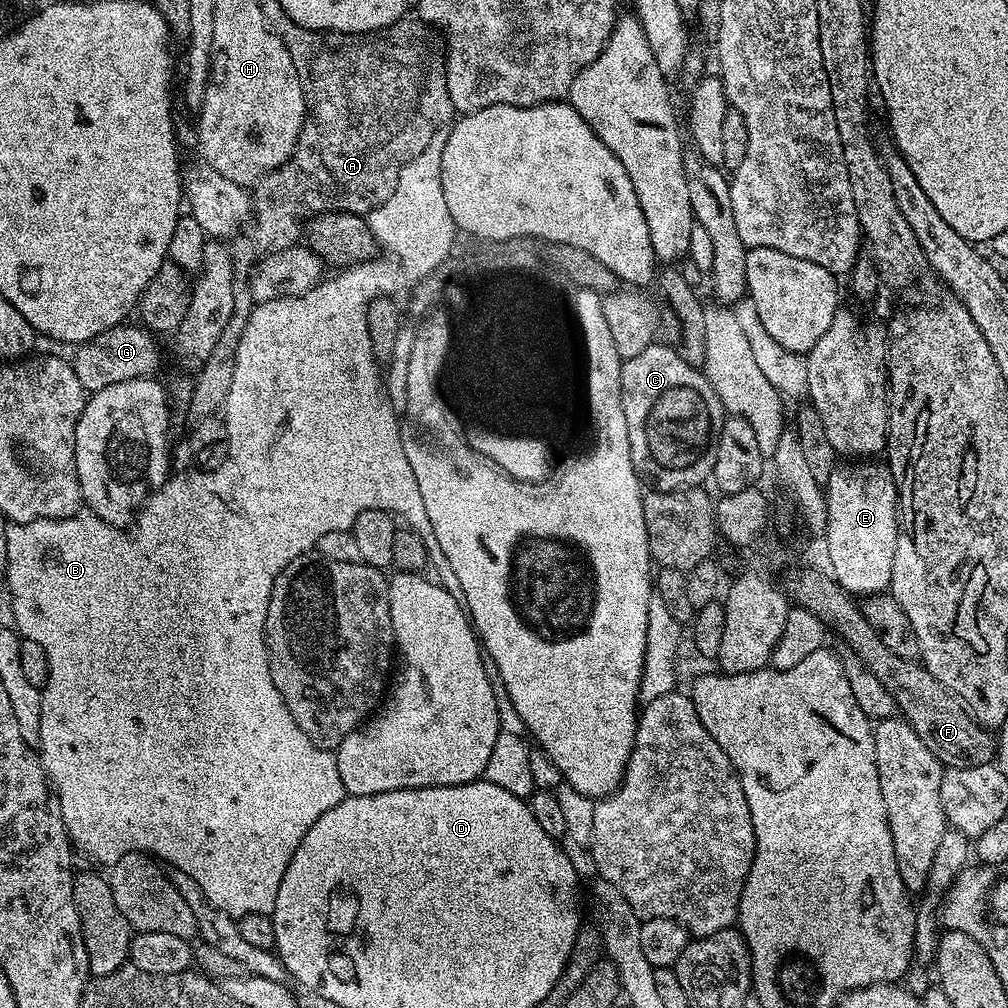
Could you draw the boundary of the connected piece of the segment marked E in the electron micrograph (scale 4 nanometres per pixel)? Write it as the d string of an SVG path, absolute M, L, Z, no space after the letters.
M832 485L824 486L827 502L827 534L824 548L828 552L828 560L833 579L837 580L852 596L879 595L885 593L890 587L893 576L894 553L897 549L897 534L899 532L898 496L832 496Z

